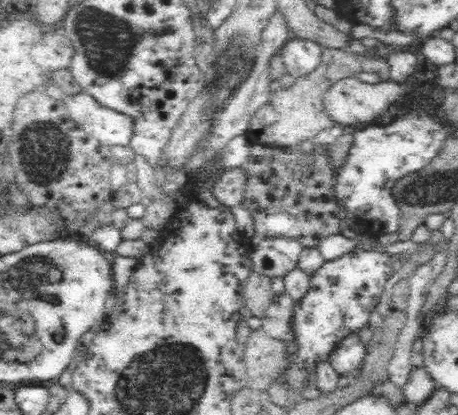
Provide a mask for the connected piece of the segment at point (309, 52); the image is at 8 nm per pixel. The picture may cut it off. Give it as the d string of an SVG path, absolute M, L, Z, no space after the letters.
M292 38L281 49L287 72L299 77L314 70L321 61L323 47L311 40Z

